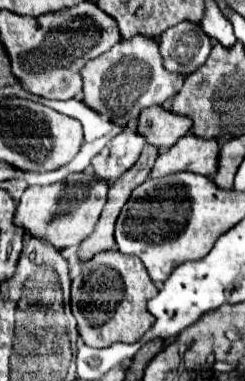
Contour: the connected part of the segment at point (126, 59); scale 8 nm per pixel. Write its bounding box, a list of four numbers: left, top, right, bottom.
[80,38,178,126]

